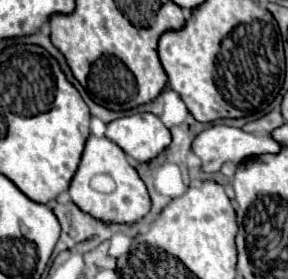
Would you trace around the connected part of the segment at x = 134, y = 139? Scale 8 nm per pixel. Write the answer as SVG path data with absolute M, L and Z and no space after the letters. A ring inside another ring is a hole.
M135 114L107 124L107 138L137 162L151 162L169 144L171 132L153 114Z

